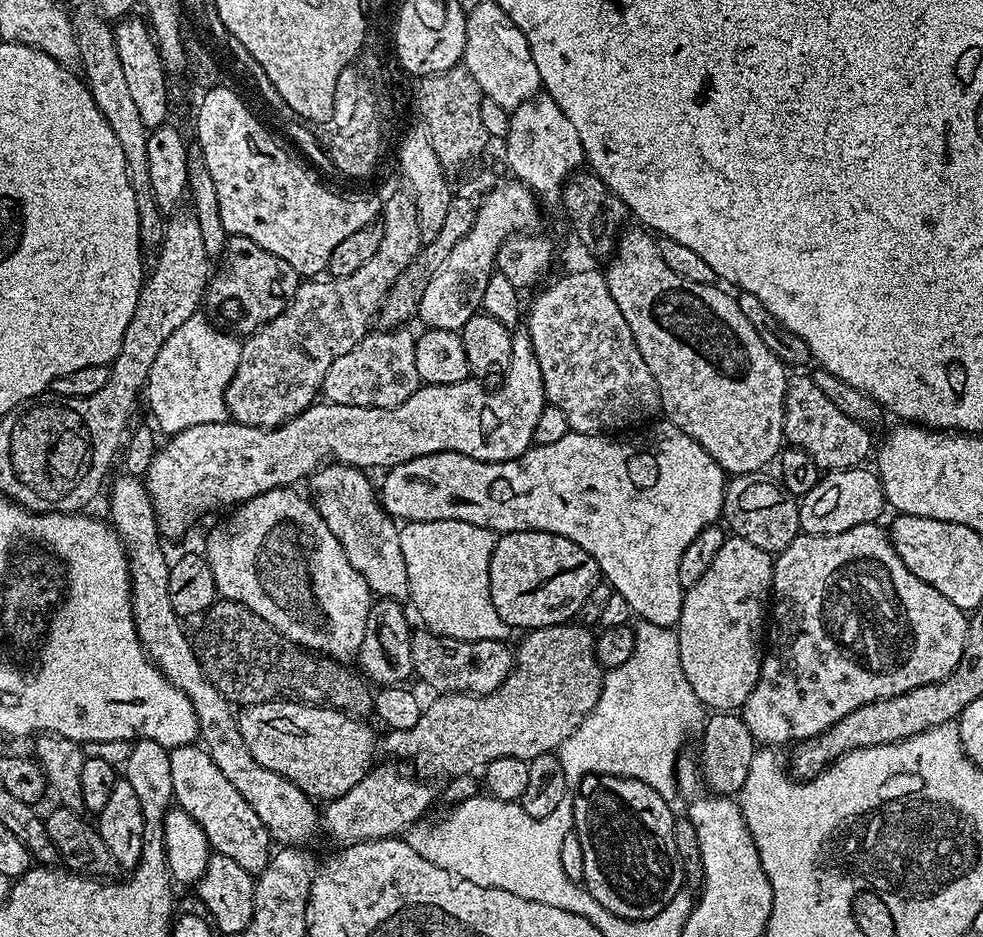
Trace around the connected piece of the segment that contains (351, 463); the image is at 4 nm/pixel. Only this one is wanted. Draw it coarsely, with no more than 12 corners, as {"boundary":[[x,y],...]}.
{"boundary":[[527,331],[496,389],[424,384],[393,408],[315,402],[276,428],[169,435],[146,477],[165,537],[329,462],[532,447]]}

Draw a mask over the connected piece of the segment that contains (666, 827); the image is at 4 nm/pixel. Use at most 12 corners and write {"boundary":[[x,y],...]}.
{"boundary":[[586,776],[572,826],[583,885],[654,918],[686,879],[673,805],[646,782]]}

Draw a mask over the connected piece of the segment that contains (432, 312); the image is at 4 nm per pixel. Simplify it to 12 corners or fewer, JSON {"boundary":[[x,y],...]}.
{"boundary":[[497,183],[434,270],[418,320],[454,332],[481,311],[505,240],[540,220],[536,193]]}

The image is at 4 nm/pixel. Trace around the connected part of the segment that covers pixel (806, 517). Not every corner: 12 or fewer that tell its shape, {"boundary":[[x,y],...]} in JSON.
{"boundary":[[868,466],[825,471],[799,501],[806,536],[842,534],[886,512]]}

